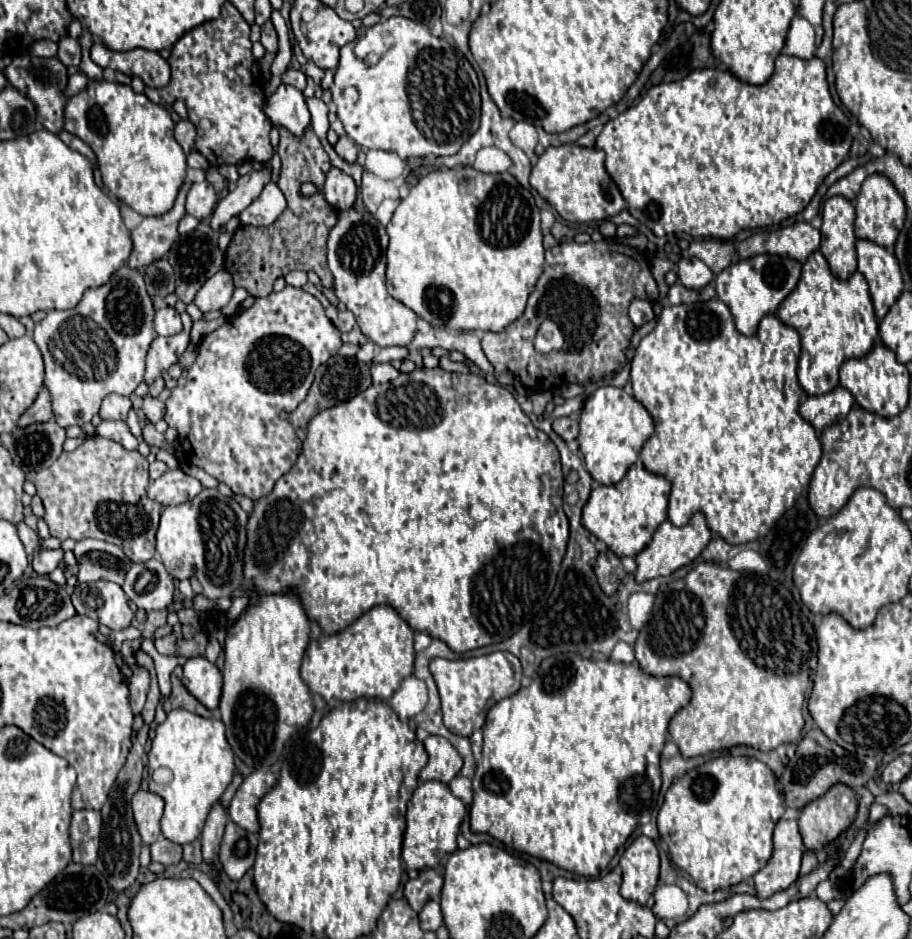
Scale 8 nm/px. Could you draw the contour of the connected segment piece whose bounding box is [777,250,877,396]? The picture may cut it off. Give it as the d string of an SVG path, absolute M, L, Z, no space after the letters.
M817 250L803 264L797 288L781 302L779 320L795 328L801 336L801 356L797 376L809 396L831 392L839 386L839 366L849 358L865 356L877 338L877 318L871 304L867 280L855 272L849 280L837 280L823 254Z

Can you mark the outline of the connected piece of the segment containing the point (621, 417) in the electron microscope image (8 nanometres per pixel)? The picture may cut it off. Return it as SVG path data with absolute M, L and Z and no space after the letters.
M601 386L585 402L579 420L579 450L583 452L587 472L599 484L617 484L627 468L639 458L639 450L645 440L653 434L653 420L649 412L623 388Z

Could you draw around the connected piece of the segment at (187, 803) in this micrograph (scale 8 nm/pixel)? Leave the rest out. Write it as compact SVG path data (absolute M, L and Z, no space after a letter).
M177 708L157 726L148 754L149 790L165 800L161 832L175 844L189 844L199 838L205 818L219 802L235 774L235 756L225 740L221 720L203 718L189 710Z

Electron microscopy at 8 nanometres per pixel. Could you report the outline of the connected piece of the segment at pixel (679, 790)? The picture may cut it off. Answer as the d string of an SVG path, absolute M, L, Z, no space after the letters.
M721 756L697 766L679 782L671 784L657 814L657 828L669 848L671 862L689 874L701 890L715 892L749 880L769 862L773 852L773 828L783 812L781 794L775 788L775 776L767 764L745 756Z

